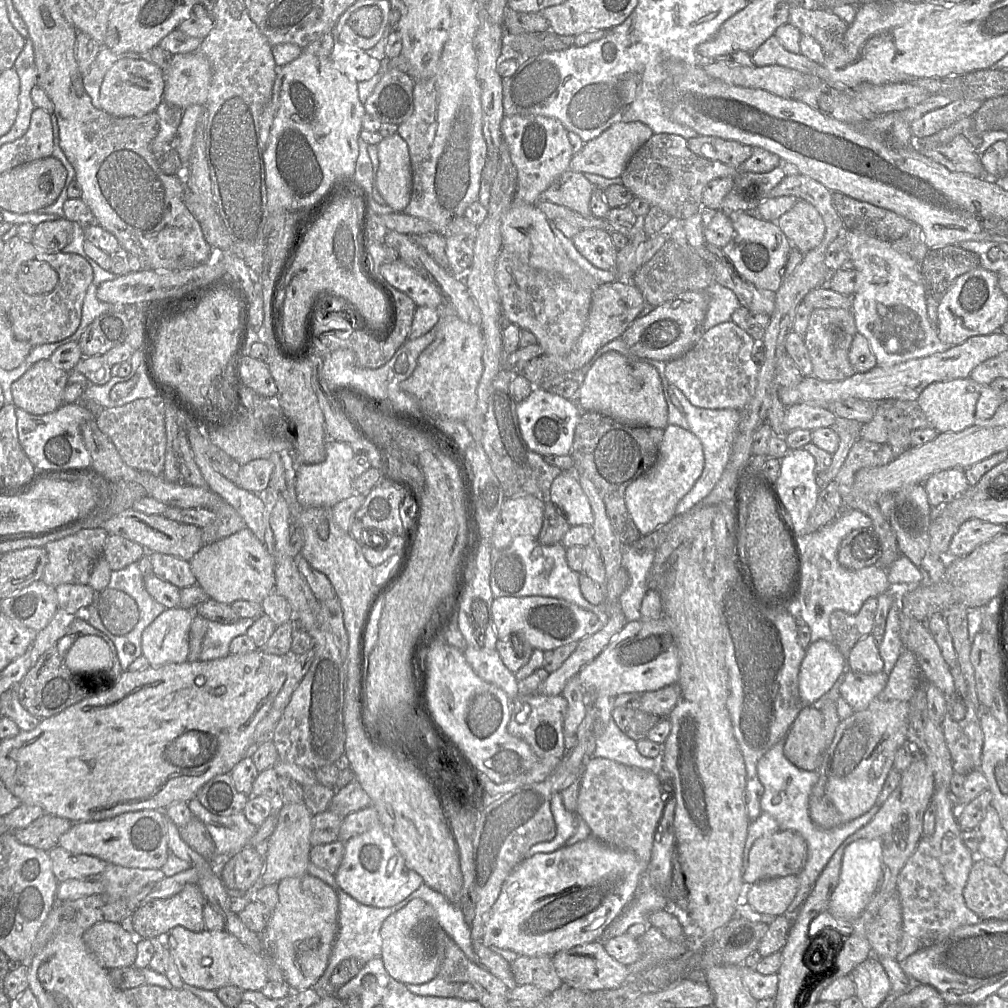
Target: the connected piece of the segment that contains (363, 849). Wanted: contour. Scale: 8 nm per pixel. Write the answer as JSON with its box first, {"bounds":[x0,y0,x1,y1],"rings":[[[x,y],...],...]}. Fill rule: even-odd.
{"bounds":[334,824,423,908],"rings":[[[381,824],[374,825],[344,844],[344,857],[334,876],[344,892],[359,903],[376,908],[388,908],[400,903],[423,884],[422,877],[407,868],[404,858]]]}

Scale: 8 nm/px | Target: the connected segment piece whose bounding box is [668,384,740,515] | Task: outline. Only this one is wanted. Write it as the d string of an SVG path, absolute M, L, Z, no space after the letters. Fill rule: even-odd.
M669 384L668 387L682 405L689 430L700 439L704 453L704 469L701 476L676 506L675 515L683 515L701 502L720 480L730 457L740 413L739 410L731 408L709 409L694 406L677 386Z

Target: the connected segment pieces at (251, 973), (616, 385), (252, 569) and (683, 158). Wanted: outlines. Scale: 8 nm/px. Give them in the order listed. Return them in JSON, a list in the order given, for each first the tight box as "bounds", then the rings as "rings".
[{"bounds":[164,926,268,991],"rings":[[[176,926],[164,937],[164,942],[187,985],[210,991],[225,986],[236,986],[242,991],[261,991],[268,982],[265,955],[253,952],[225,929],[193,932]]]},{"bounds":[579,351,668,429],"rings":[[[614,351],[603,354],[586,373],[579,389],[579,398],[587,412],[602,413],[628,426],[664,429],[668,425],[668,407],[656,368],[646,363],[632,361]]]},{"bounds":[190,528,275,605],"rings":[[[249,528],[204,545],[190,560],[197,584],[209,598],[231,605],[237,600],[262,603],[275,590],[274,560]]]},{"bounds":[621,134,740,220],"rings":[[[653,134],[630,159],[621,179],[634,197],[657,206],[671,218],[684,220],[703,210],[702,194],[705,186],[716,178],[735,178],[740,168],[718,160],[697,156],[687,146],[687,140],[675,134]]]}]

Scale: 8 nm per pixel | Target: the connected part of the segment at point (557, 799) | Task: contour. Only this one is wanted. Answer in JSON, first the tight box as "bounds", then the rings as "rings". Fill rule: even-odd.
{"bounds":[525,792,577,859],"rings":[[[556,792],[552,795],[550,808],[556,825],[556,835],[549,842],[537,843],[530,847],[525,854],[526,859],[537,853],[550,853],[562,848],[576,831],[577,815],[576,813],[566,810],[560,792]]]}

